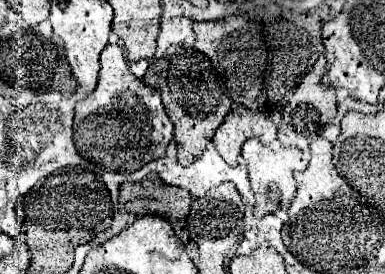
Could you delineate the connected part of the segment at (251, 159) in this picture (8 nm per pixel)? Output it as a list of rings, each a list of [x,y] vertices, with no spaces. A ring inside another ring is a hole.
[[[258,141],[258,151],[250,151],[250,153],[242,153],[242,157],[248,161],[248,173],[250,173],[250,187],[254,193],[256,203],[260,203],[260,213],[262,215],[272,215],[276,209],[284,207],[286,201],[286,193],[290,193],[296,187],[296,179],[294,179],[294,169],[296,169],[296,161],[298,157],[294,155],[296,147],[288,149],[282,147],[278,141],[272,145],[262,145]]]

